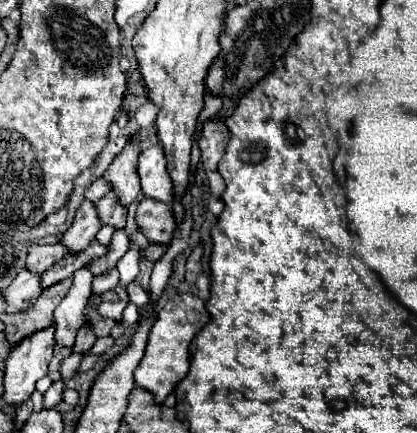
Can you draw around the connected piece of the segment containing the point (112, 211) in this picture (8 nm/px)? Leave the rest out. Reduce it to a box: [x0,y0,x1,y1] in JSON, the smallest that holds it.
[96,192,126,230]

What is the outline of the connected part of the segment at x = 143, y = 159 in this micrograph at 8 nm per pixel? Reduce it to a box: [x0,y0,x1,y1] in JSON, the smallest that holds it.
[136,146,172,204]

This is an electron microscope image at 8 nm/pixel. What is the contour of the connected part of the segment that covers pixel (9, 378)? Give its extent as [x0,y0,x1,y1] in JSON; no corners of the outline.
[4,328,54,406]

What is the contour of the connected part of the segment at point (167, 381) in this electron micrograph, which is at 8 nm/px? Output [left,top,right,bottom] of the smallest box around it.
[134,294,210,404]

